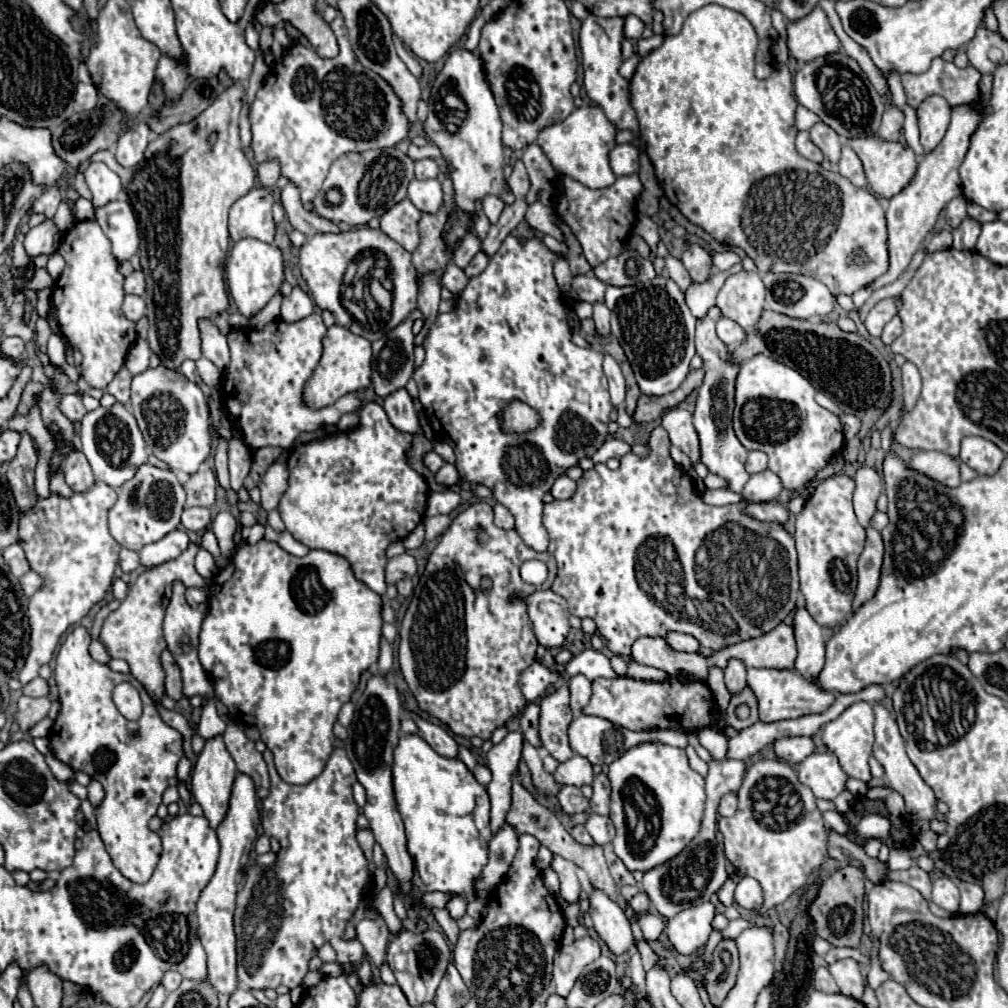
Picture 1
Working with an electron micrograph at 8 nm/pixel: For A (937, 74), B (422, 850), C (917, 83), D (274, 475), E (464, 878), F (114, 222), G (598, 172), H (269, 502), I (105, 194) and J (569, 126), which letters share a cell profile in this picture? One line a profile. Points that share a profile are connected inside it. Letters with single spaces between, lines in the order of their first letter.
A C
B E
D H
F
G J
I

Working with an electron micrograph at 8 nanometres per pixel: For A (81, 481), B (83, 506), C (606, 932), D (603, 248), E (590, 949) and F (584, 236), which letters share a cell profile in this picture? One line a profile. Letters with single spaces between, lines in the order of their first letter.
A
B
C
D F
E

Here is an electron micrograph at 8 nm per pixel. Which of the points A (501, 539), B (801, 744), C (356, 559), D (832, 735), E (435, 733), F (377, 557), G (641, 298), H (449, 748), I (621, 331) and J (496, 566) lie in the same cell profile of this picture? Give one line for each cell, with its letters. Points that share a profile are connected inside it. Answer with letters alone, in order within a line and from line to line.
A J
B
C F
D
E H
G I

